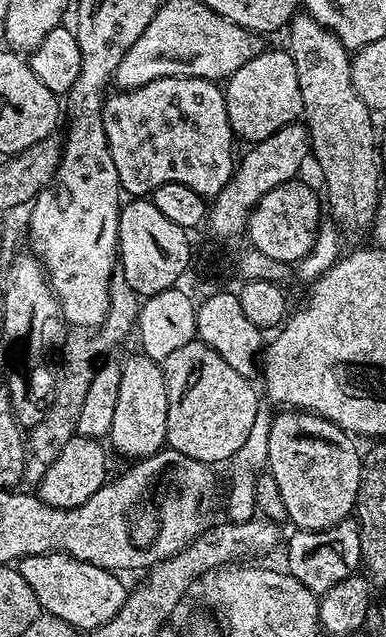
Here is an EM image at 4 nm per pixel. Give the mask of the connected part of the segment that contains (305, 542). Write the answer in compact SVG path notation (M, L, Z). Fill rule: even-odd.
M349 519L322 531L296 529L293 534L288 541L286 569L310 592L322 595L330 591L336 583L342 583L342 579L353 576L361 568L359 520Z

